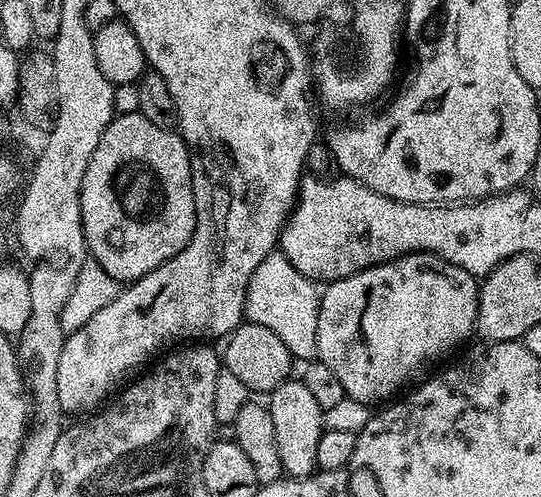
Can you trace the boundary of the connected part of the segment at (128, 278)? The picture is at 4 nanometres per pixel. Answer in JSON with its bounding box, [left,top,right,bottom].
[80,112,196,282]

